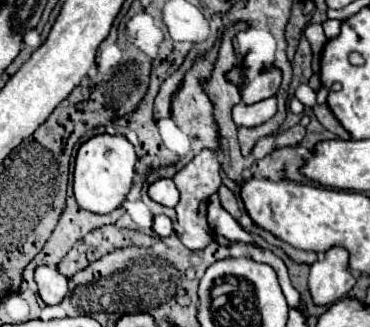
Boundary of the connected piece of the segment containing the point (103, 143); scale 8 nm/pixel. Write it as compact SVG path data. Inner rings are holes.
M104 132L86 140L78 148L74 164L74 196L80 208L96 214L110 214L114 208L118 208L132 187L136 159L135 148L126 136L112 136ZM100 164L104 164L104 172L98 172Z

